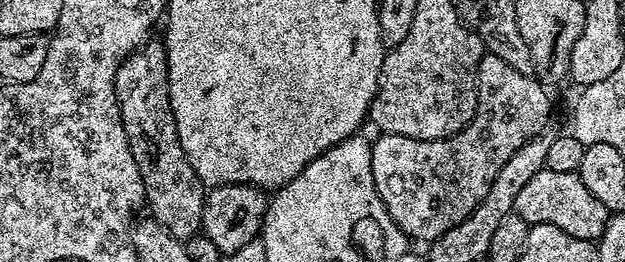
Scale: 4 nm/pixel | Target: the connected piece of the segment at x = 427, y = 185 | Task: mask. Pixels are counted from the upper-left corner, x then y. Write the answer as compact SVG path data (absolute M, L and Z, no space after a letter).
M486 53L478 66L476 113L463 131L451 139L413 139L382 134L380 141L372 144L372 181L376 181L376 193L380 193L380 201L384 201L399 229L411 240L433 241L471 215L476 205L484 201L488 189L492 189L492 181L496 181L496 173L504 169L508 157L549 128L546 126L550 123L550 99L546 91L533 75L519 73L508 61L500 61L498 55Z

